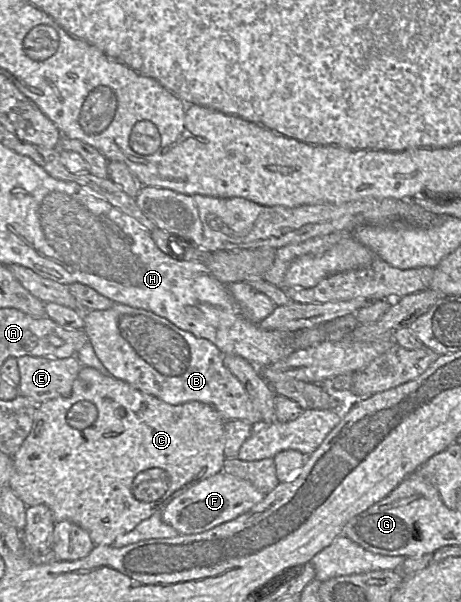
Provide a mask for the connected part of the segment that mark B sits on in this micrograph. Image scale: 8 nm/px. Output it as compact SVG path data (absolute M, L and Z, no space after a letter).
M115 303L107 310L90 310L82 313L83 331L88 337L88 342L113 378L122 380L167 404L202 402L214 408L226 421L244 420L254 427L261 424L261 415L255 410L245 388L225 367L223 354L210 341L197 338L192 333L179 329L167 319L151 311L124 304Z

